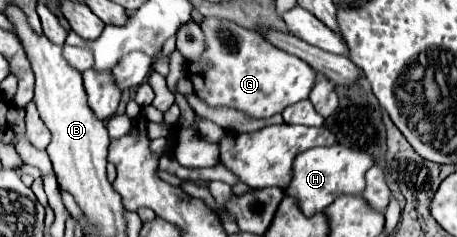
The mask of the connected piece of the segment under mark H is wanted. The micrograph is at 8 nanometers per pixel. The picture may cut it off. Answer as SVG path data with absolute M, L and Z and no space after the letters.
M331 145L331 147L319 147L309 149L307 153L301 153L295 159L295 177L291 179L291 185L285 189L287 195L295 195L299 201L299 207L307 217L323 211L329 207L339 195L345 193L361 193L365 185L365 173L373 165L373 157L369 153L363 153L359 149L351 149L345 145Z

